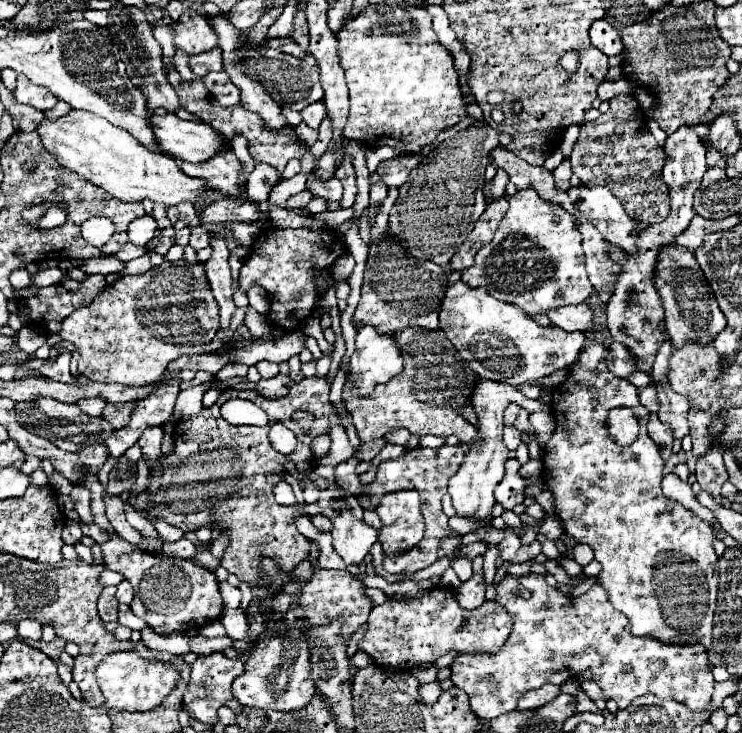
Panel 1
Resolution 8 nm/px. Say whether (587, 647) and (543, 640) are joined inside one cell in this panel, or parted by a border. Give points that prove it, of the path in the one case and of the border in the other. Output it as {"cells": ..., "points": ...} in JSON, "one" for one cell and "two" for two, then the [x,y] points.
{"cells":"one","points":[[565,647]]}

